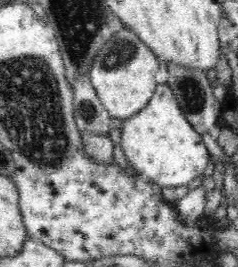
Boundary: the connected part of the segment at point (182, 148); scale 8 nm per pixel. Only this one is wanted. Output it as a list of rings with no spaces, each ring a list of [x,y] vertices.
[[[158,83],[148,104],[122,121],[121,146],[137,174],[161,187],[190,184],[197,176],[203,176],[210,158],[202,135],[182,114],[176,95],[167,83]]]

